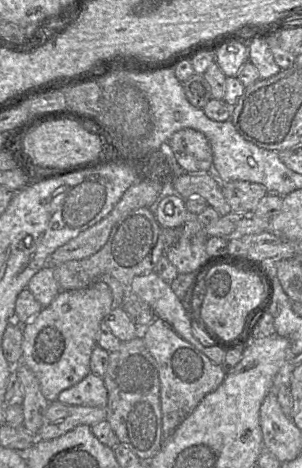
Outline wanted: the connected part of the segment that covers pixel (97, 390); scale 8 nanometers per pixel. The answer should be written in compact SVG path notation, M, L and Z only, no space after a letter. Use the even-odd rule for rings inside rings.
M90 372L82 381L62 391L57 401L68 405L106 408L108 392L103 378Z

